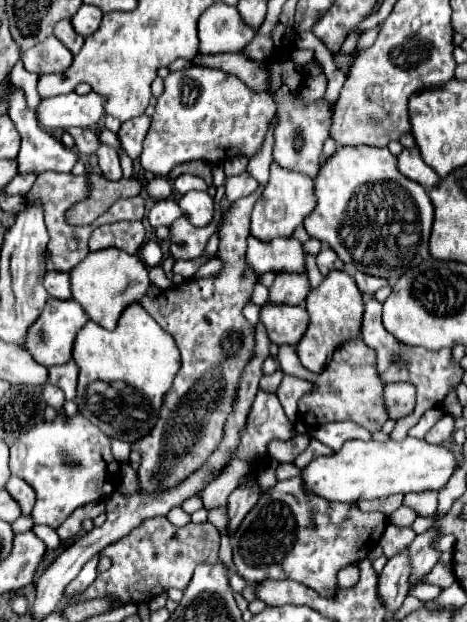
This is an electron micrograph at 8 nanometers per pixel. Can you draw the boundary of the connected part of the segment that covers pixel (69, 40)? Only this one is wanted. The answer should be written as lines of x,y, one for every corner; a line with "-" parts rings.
63,18
63,20
59,20
59,22
55,24
53,34
55,34
73,54
77,54
77,52
81,50
81,46
83,46
83,36
79,36
79,44
75,44
77,34
75,34
75,30
73,30
73,26
71,26
71,20
67,20
67,18

